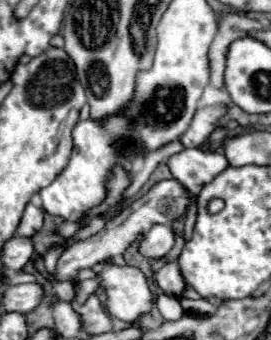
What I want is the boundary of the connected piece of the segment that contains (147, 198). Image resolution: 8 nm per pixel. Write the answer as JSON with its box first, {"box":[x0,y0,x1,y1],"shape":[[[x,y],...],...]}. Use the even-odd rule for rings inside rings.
{"box":[57,179,191,281],"shape":[[[165,179],[165,181],[159,181],[155,183],[143,197],[135,199],[131,205],[127,205],[117,217],[113,217],[103,231],[99,231],[97,235],[89,237],[89,239],[83,239],[83,241],[77,241],[73,245],[67,245],[63,249],[63,253],[59,255],[59,261],[57,261],[57,279],[59,281],[69,281],[77,275],[79,269],[85,269],[85,267],[93,267],[97,261],[101,259],[111,259],[115,265],[125,265],[123,263],[123,253],[125,249],[141,235],[145,235],[151,225],[157,225],[157,223],[165,223],[165,225],[171,225],[175,219],[179,219],[181,215],[185,215],[187,207],[191,205],[191,193],[177,181],[177,179]]]}

